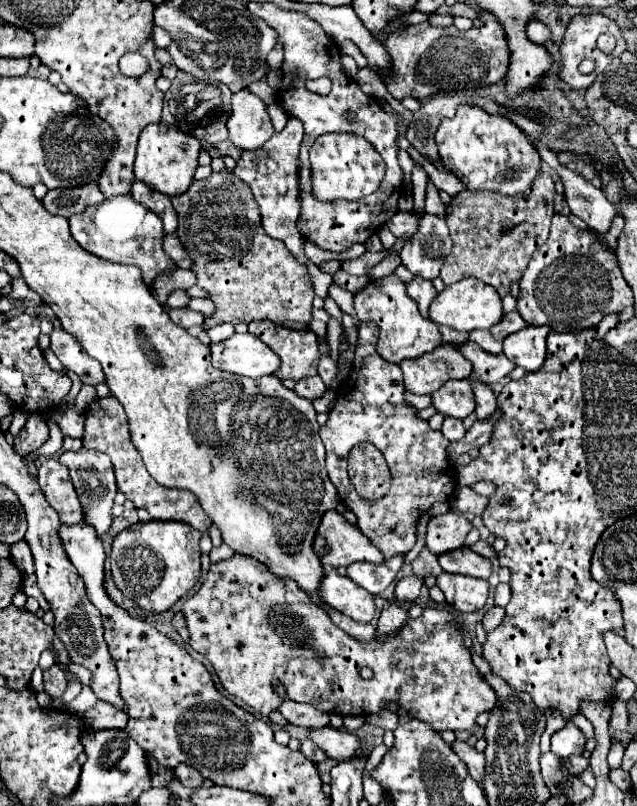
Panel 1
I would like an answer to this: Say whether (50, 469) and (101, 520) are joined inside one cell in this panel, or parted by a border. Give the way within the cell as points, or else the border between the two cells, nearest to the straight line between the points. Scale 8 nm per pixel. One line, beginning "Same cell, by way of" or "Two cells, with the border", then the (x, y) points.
Two cells, with the border (58, 460), (69, 469), (78, 499), (84, 508), (87, 523)

